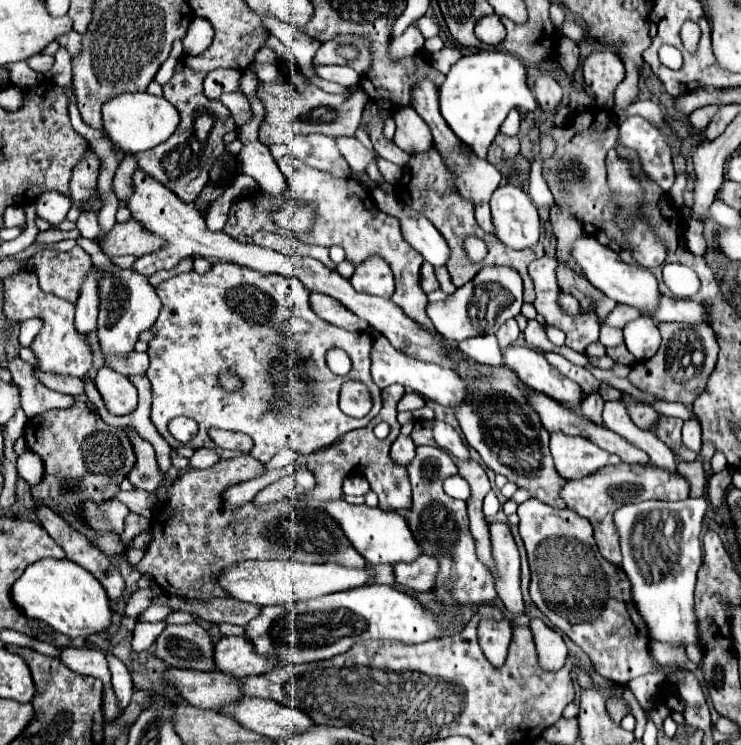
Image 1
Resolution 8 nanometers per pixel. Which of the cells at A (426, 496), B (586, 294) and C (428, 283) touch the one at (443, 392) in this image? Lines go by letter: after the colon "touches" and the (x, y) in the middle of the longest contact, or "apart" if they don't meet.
A: apart
B: apart
C: apart

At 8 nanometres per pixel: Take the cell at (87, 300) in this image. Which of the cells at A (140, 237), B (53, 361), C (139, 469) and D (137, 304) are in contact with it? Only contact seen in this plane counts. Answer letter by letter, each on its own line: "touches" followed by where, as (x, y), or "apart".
A: apart
B: touches (74, 323)
C: apart
D: touches (98, 302)

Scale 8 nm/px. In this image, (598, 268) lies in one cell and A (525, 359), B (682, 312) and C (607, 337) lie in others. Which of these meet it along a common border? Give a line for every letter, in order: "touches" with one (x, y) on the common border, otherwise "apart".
A: apart
B: touches (656, 306)
C: apart

